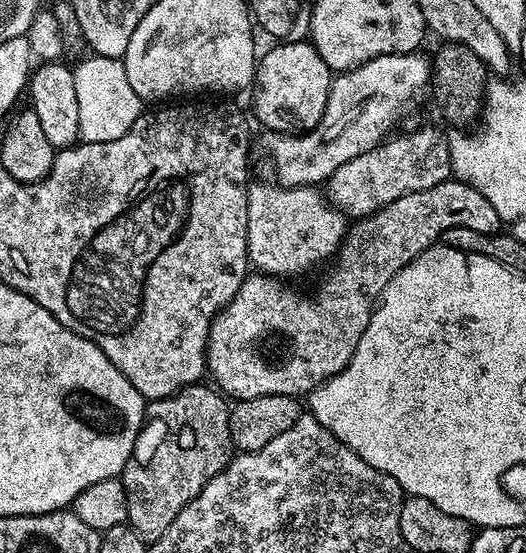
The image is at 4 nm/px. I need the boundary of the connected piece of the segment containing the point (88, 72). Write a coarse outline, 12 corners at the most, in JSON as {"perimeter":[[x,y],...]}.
{"perimeter":[[124,66],[72,70],[79,131],[123,137],[143,110]]}

